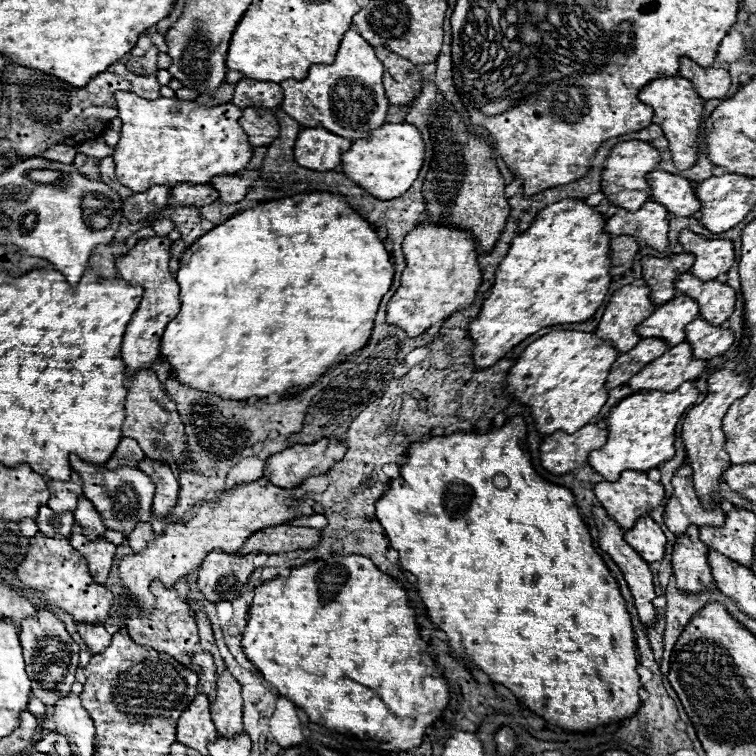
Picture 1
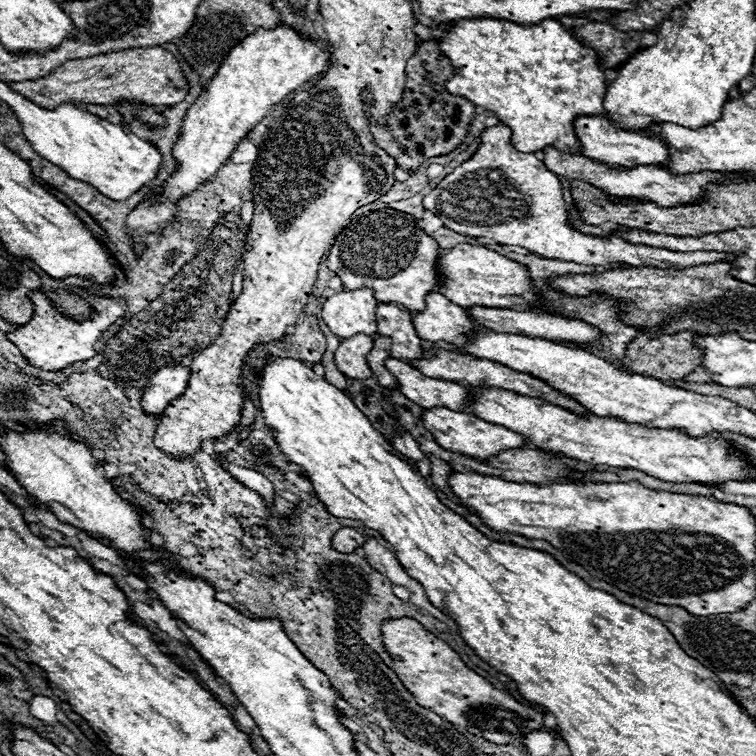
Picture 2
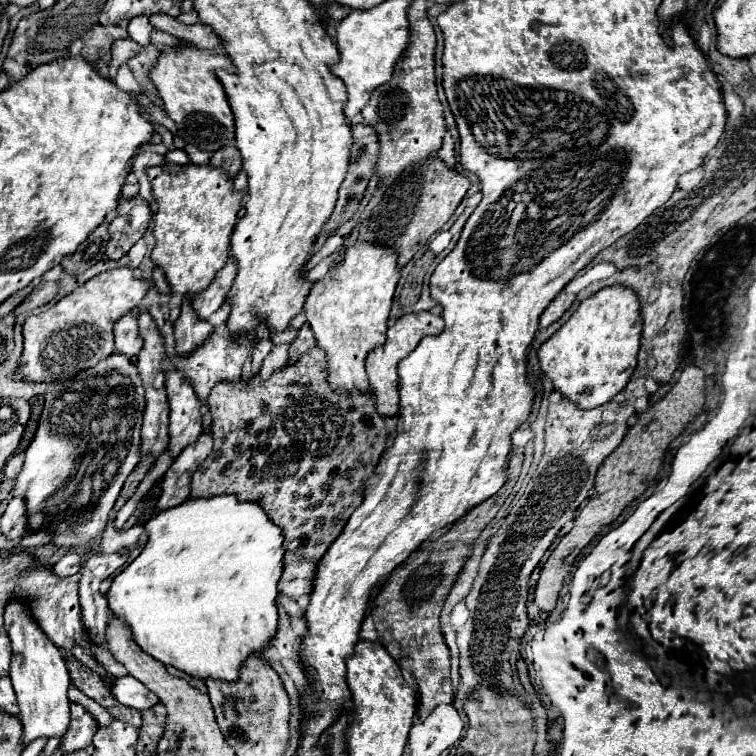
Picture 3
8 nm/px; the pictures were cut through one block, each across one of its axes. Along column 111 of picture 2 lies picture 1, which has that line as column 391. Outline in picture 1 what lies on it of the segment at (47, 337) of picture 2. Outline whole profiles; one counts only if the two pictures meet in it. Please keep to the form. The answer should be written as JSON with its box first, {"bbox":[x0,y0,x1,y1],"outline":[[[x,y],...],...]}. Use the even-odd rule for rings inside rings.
{"bbox":[386,222,482,338],"outline":[[[424,222],[404,238],[406,270],[400,288],[388,302],[386,322],[404,330],[408,338],[424,334],[436,322],[444,322],[454,312],[466,310],[476,298],[482,272],[478,268],[478,250],[474,238],[456,228]]]}

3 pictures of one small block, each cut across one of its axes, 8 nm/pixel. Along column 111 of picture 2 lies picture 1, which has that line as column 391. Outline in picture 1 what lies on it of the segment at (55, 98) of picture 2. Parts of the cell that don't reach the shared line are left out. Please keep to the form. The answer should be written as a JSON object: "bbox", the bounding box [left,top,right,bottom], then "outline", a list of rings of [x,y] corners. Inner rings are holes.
{"bbox":[374,46,422,106],"outline":[[[376,46],[374,50],[384,64],[384,88],[388,102],[396,106],[410,104],[422,88],[418,66],[380,46]]]}

